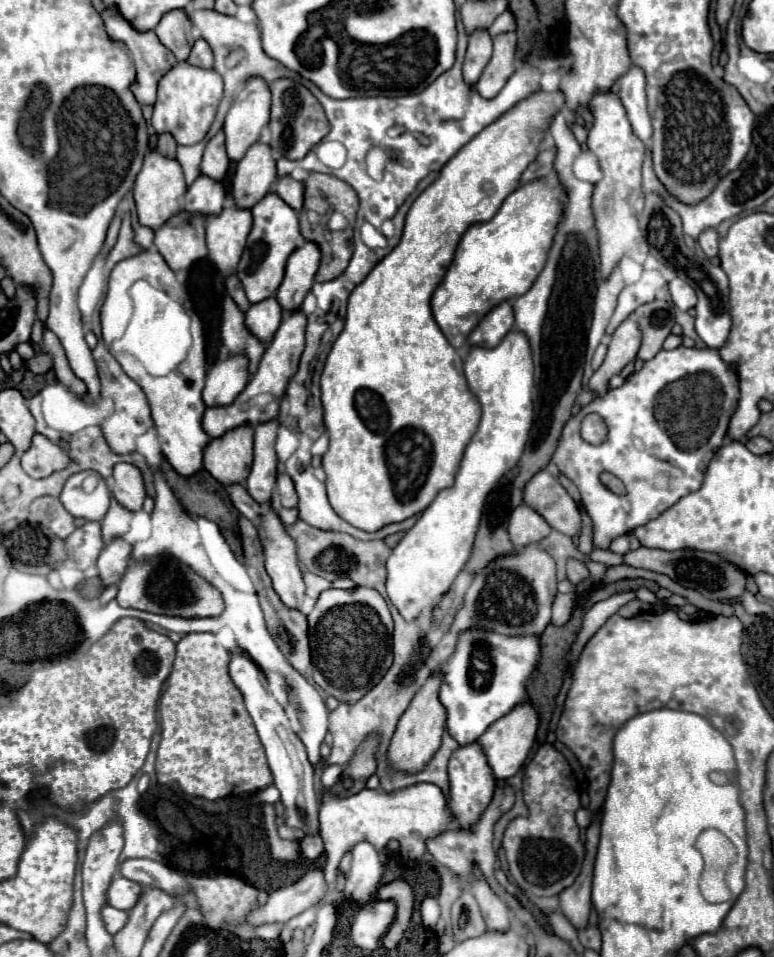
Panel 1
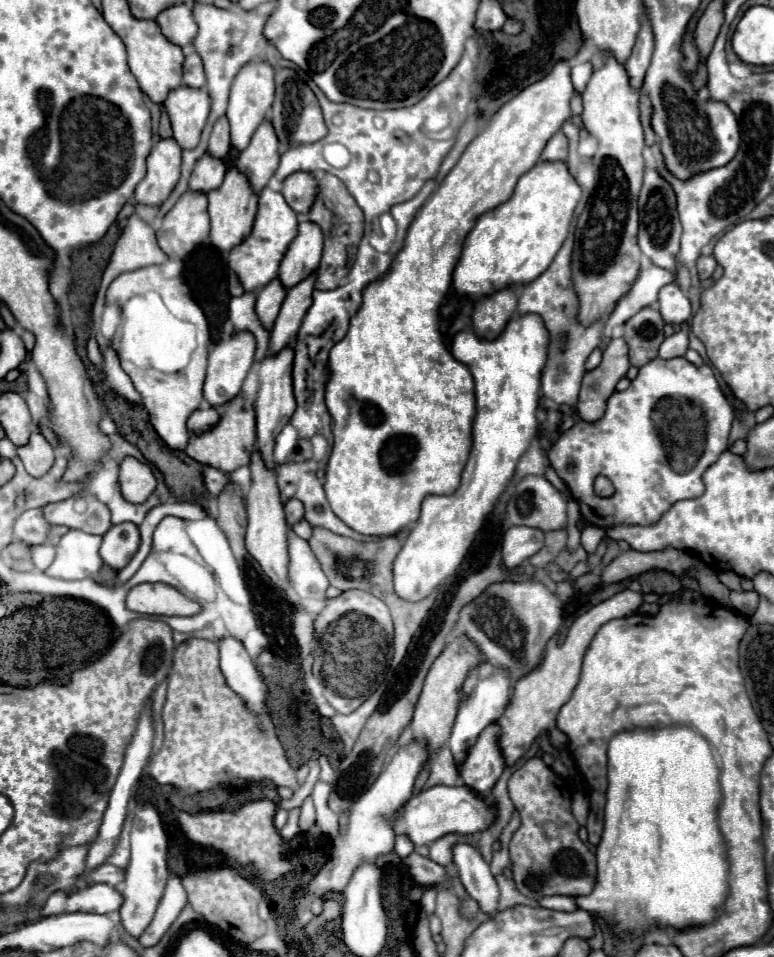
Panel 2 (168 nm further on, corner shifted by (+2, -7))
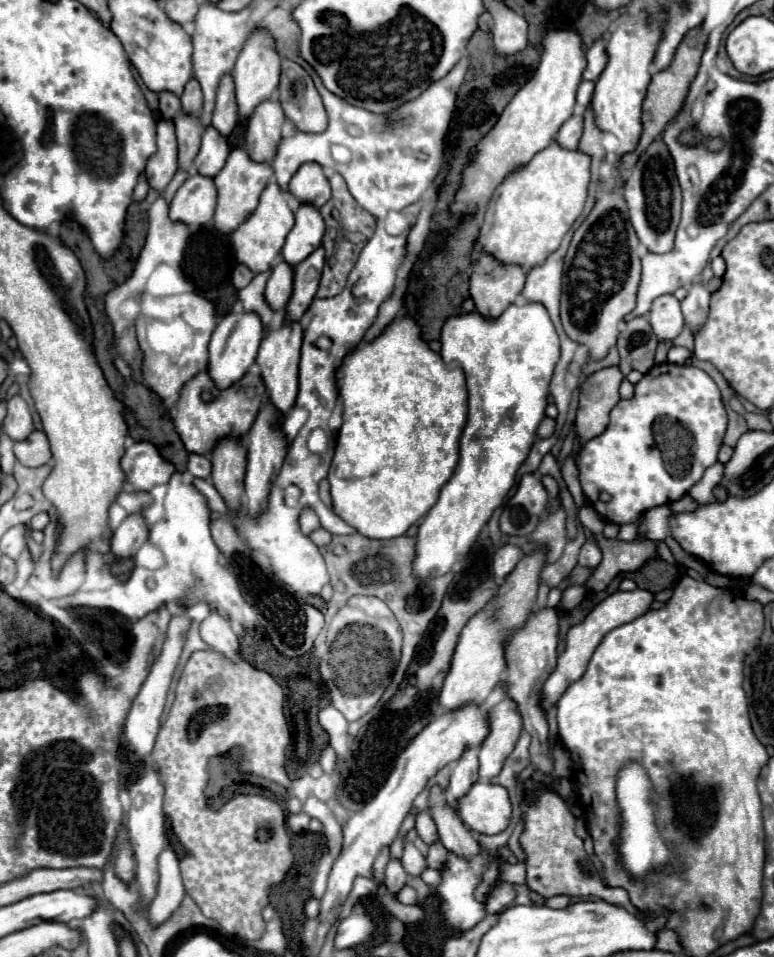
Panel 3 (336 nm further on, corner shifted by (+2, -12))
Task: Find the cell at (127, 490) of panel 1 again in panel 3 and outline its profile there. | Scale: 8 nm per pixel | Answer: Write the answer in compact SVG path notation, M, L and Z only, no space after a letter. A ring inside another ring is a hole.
M140 441L126 449L122 457L122 471L126 475L126 483L130 483L136 491L152 491L154 485L166 483L172 477L174 467L160 457L152 443Z

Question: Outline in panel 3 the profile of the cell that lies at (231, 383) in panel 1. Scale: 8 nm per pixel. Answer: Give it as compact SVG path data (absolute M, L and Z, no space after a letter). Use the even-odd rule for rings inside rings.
M230 313L218 323L208 347L210 349L208 375L212 377L218 389L232 387L236 381L240 381L240 377L244 377L244 373L248 373L248 369L256 361L256 353L258 353L262 337L264 337L264 329L258 315L254 313L238 313L238 315Z

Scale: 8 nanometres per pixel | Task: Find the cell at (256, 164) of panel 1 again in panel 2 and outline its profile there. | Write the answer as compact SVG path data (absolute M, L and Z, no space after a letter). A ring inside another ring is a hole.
M264 120L256 128L248 148L244 148L240 152L236 164L248 176L254 190L260 192L268 184L270 176L276 172L278 162L280 162L278 138L276 138L272 124L268 120Z

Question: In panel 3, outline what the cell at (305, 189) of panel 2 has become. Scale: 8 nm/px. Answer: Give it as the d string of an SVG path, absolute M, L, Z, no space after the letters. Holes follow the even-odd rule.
M304 163L290 181L290 193L298 203L308 203L320 209L330 199L330 183L318 163Z

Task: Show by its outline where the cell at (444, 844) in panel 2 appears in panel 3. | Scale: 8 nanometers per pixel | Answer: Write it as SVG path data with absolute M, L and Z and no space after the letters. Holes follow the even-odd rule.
M420 813L418 819L416 819L416 831L420 835L420 839L426 843L426 845L432 845L438 839L438 833L436 833L436 823L432 821L432 817L428 813Z

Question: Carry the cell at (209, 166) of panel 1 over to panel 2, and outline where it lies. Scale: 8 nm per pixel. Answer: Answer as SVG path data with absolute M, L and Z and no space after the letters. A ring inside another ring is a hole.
M220 116L216 120L216 124L214 124L208 152L212 152L212 156L226 158L228 150L230 150L230 126L228 126L228 118L226 116Z

